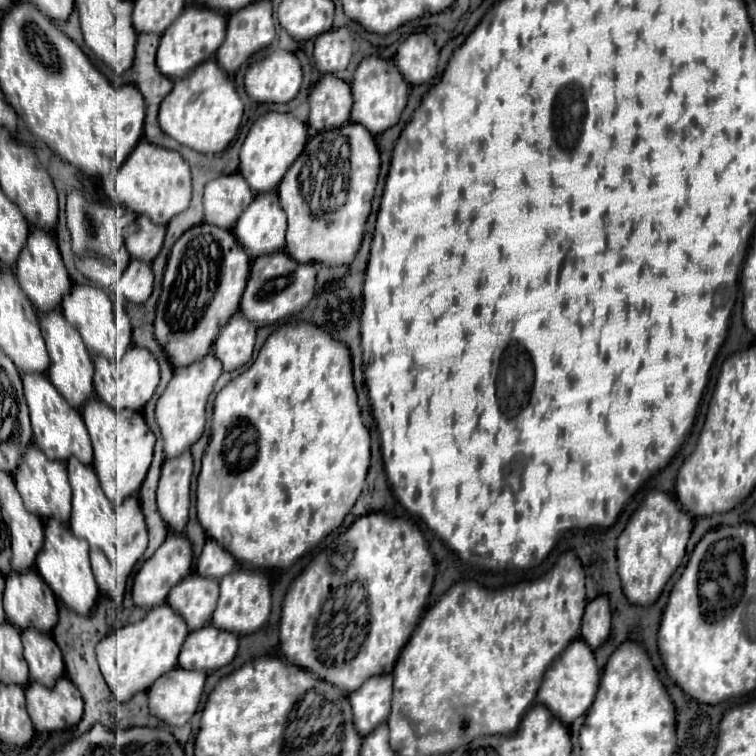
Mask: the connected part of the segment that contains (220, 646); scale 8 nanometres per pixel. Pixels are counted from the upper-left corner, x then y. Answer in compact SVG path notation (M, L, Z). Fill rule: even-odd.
M205 624L203 628L189 632L179 654L178 666L205 672L227 666L237 652L237 642L239 638L233 632Z

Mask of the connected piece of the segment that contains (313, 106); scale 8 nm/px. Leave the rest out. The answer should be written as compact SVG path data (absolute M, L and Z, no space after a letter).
M323 74L309 92L309 126L319 132L343 126L349 122L351 106L349 84L333 74Z

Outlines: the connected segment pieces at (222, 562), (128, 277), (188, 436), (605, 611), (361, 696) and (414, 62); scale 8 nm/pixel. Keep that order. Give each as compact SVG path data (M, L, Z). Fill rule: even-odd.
M209 538L197 560L197 574L221 580L233 568L235 568L235 558L223 546L219 546L215 540Z
M131 258L129 266L121 274L119 282L113 284L113 294L121 294L127 302L141 304L153 290L153 270L147 262Z
M207 354L203 362L193 362L191 366L179 366L173 370L173 378L163 390L161 398L155 406L155 418L161 428L161 436L165 442L165 456L173 458L185 450L191 448L191 444L203 434L205 430L205 408L209 402L209 396L213 392L213 386L217 378L221 376L223 366L213 356Z
M597 596L585 608L585 618L581 624L581 636L595 650L609 636L609 628L611 628L609 598Z
M391 674L371 676L363 682L361 688L349 694L349 702L353 708L353 720L361 736L369 734L369 730L377 728L381 722L387 722L391 710L391 692L393 678Z
M425 32L411 34L397 50L395 64L409 84L429 82L437 72L439 48Z

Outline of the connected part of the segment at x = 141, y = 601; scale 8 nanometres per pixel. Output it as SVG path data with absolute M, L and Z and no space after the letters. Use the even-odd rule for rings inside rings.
M169 532L165 542L157 548L157 552L139 568L139 572L135 574L135 584L133 584L133 600L137 606L143 608L153 608L161 602L165 602L169 590L191 572L191 562L193 562L193 550L191 550L191 542L185 534L181 532Z

